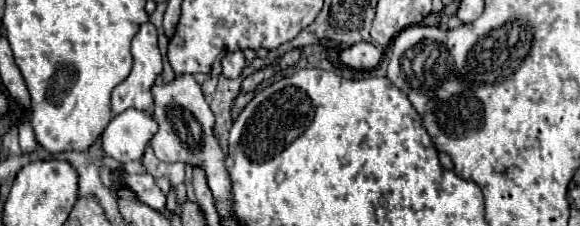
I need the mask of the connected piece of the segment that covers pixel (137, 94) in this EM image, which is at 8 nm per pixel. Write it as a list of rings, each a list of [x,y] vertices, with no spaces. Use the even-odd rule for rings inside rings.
[[[145,22],[139,28],[139,32],[135,34],[135,38],[131,42],[131,54],[133,54],[131,74],[119,86],[115,86],[113,92],[111,92],[111,110],[113,110],[113,114],[121,114],[127,108],[137,108],[137,110],[145,110],[145,112],[147,112],[147,108],[153,108],[151,88],[163,72],[163,58],[161,58],[159,46],[157,46],[157,30],[151,22]]]

